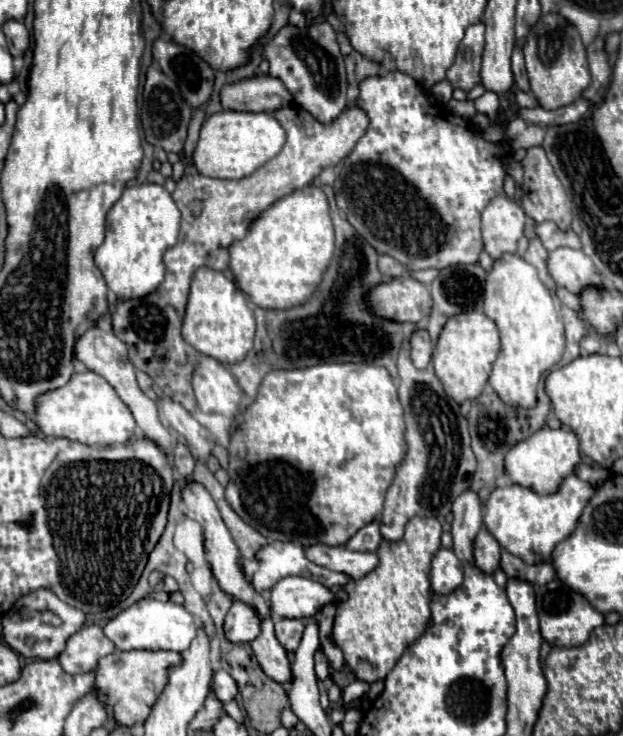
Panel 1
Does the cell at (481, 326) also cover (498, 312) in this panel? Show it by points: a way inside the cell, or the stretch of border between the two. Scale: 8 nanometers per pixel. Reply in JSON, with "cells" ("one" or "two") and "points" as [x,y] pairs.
{"cells":"two","points":[[482,311],[486,317],[489,317],[496,323],[501,337],[501,349],[498,358],[494,361],[492,372],[487,382],[488,387]]}

